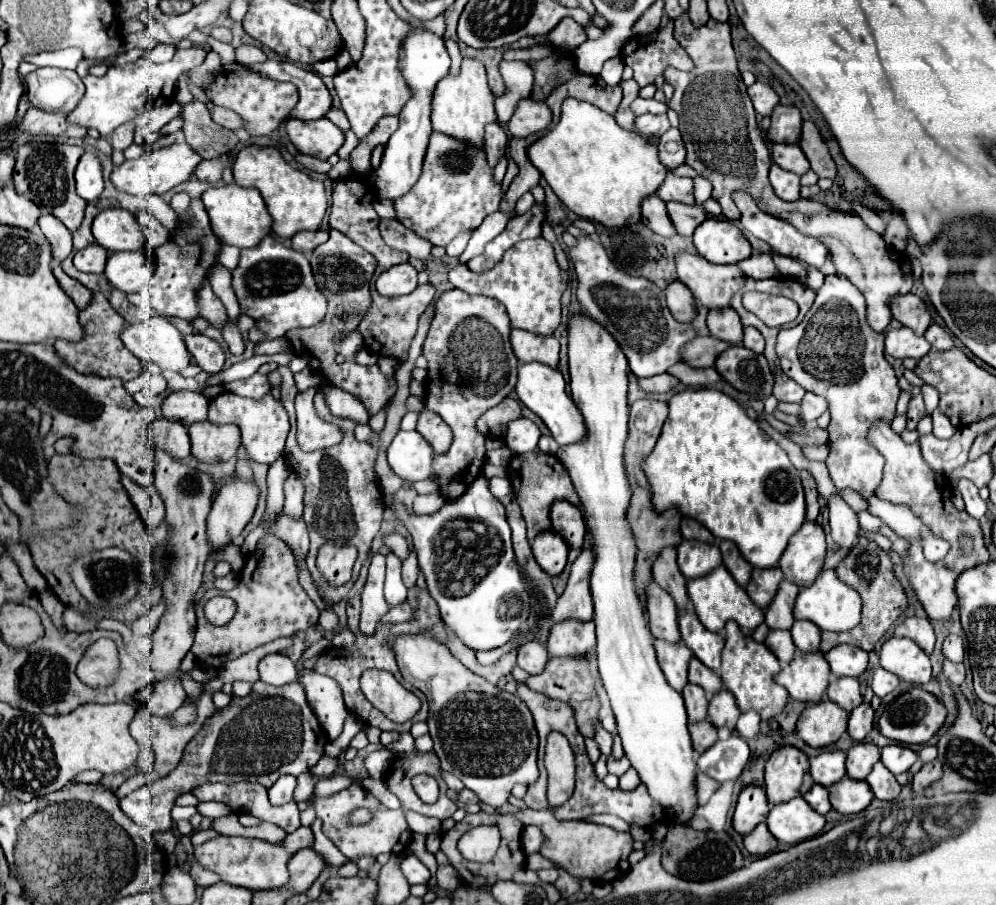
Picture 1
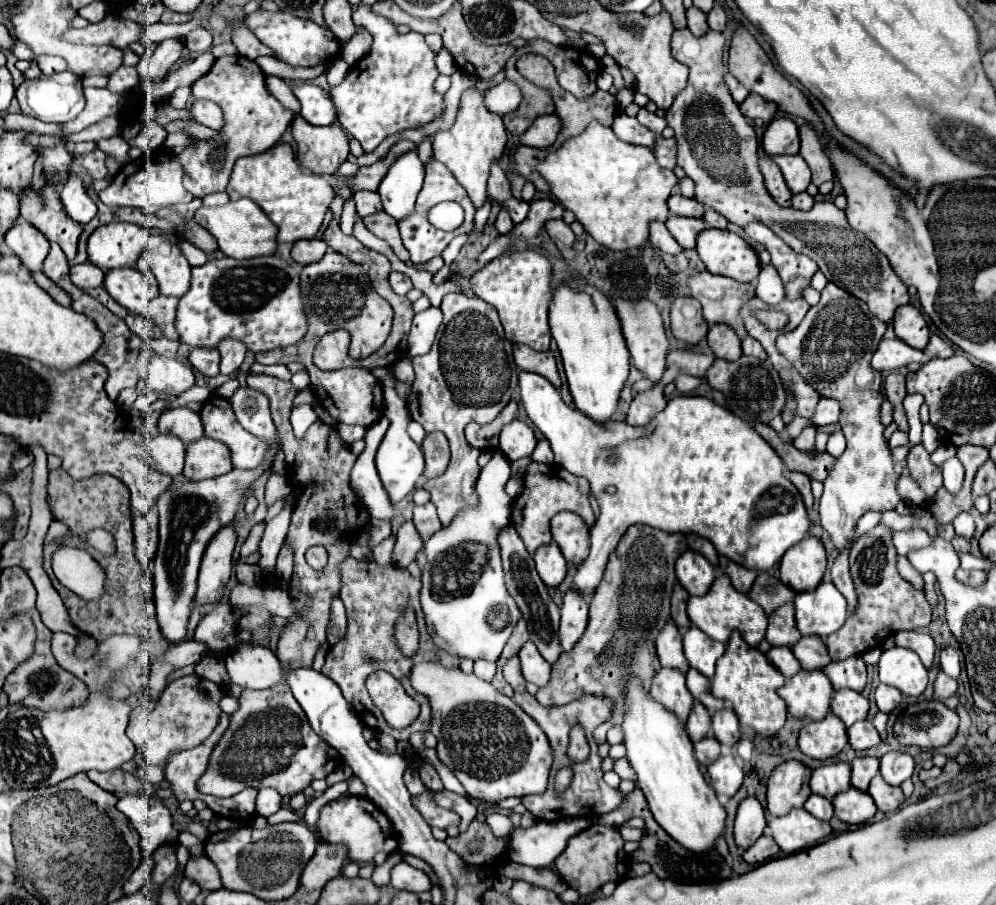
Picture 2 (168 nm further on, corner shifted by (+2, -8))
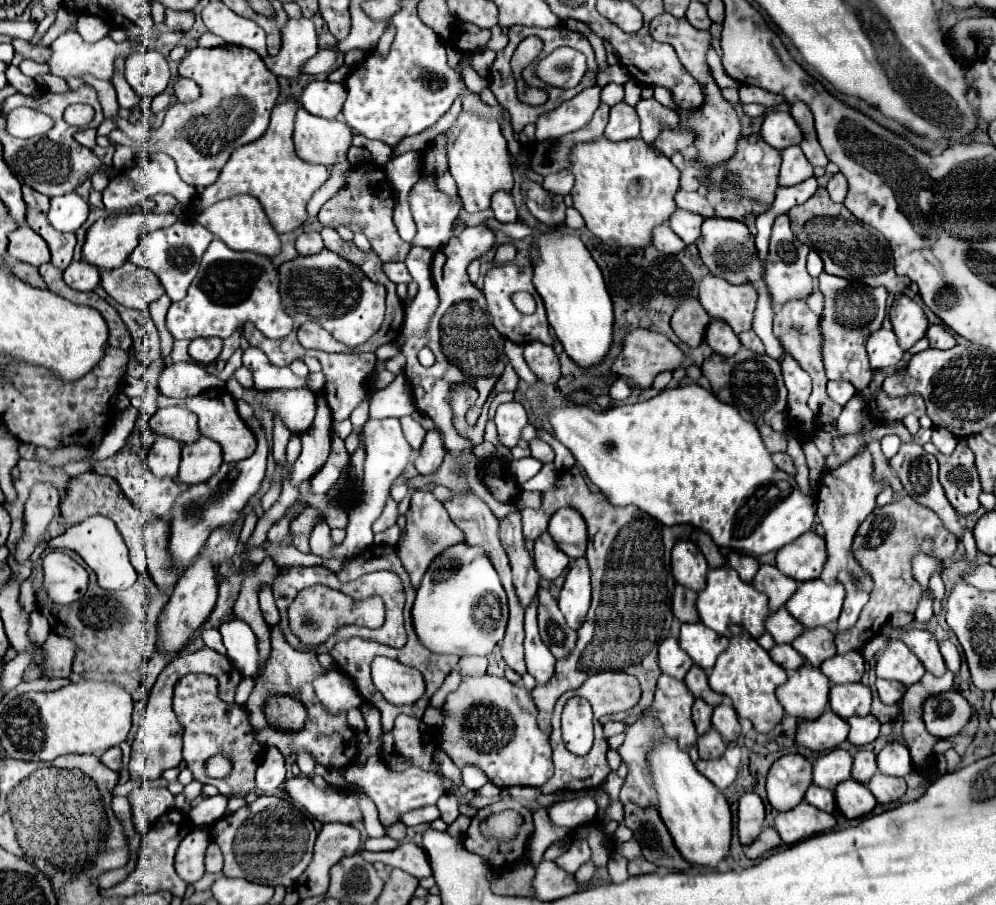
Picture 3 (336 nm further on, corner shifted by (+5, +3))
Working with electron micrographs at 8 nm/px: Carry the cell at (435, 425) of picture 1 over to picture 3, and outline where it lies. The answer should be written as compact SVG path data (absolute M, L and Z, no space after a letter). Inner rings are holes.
M435 430L427 432L423 448L421 448L421 452L419 452L417 460L415 460L417 472L419 474L433 474L441 466L443 456L445 456L445 452L443 452L443 440L441 440L439 432L435 432Z

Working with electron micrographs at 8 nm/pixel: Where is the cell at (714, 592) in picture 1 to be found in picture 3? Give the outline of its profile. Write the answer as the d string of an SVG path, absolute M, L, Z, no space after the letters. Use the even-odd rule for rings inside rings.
M731 566L709 570L707 588L703 592L699 592L699 598L697 598L697 610L699 610L701 622L707 628L715 630L717 634L727 636L727 626L739 624L755 640L765 632L765 620L771 614L771 610L767 606L767 596L763 596L763 592L757 592L755 588L751 588L751 584L743 582Z

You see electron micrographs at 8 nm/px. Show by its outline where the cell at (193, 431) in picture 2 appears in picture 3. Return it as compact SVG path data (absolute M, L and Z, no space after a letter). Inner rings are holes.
M161 408L155 412L149 424L157 436L169 436L173 440L179 440L181 444L193 444L199 440L197 416L187 408Z

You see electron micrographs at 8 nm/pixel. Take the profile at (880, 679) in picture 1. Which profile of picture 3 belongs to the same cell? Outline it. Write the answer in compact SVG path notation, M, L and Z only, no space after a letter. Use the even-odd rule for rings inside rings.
M877 678L875 686L877 686L877 694L879 694L879 698L881 698L883 704L897 704L903 698L903 692L905 692L903 684L899 684L899 682L887 682L883 678Z

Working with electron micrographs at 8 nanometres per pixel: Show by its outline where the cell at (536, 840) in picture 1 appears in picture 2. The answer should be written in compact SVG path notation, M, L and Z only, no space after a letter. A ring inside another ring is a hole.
M562 819L562 823L534 823L532 827L516 827L510 839L510 859L520 865L544 869L564 851L570 835L578 835L590 827L590 819Z

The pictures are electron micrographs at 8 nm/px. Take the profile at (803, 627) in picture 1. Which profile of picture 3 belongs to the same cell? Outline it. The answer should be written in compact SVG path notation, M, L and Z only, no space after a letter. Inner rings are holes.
M811 628L805 630L791 644L811 666L819 666L823 660L837 654L835 650L835 632L827 628Z

